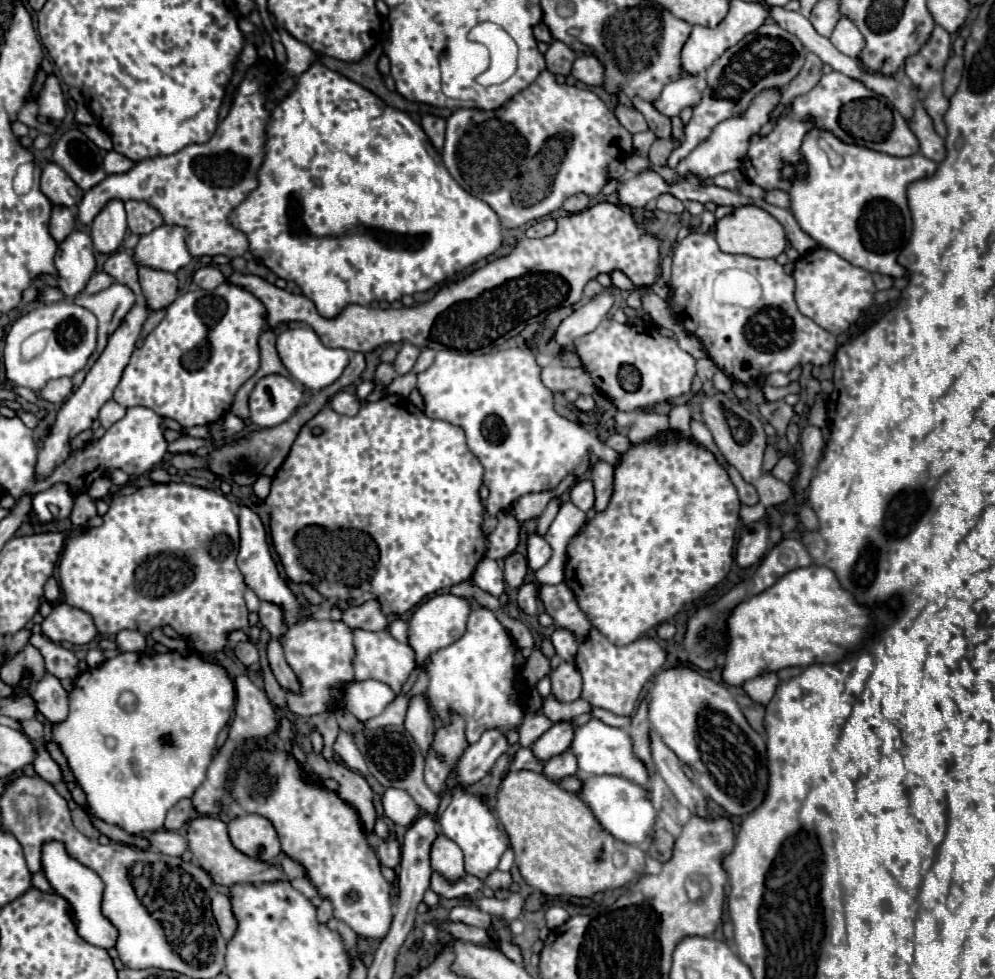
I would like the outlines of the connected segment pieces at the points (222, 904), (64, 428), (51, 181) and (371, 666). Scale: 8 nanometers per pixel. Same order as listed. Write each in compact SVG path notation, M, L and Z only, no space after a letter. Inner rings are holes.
M217 894L217 896L213 896L211 904L213 904L213 914L215 914L215 920L219 924L219 930L221 930L223 938L231 940L233 932L237 930L237 918L233 916L233 910L231 910L231 904L229 904L229 896Z
M137 304L129 314L127 318L123 320L123 324L119 326L119 330L109 338L109 344L107 348L103 350L103 354L99 356L99 360L91 366L91 370L87 372L85 376L85 382L63 402L63 406L59 408L57 412L57 418L55 418L55 424L51 426L47 438L43 440L43 446L39 450L39 456L37 456L37 476L39 478L45 478L45 476L51 476L53 474L53 468L57 468L57 464L61 464L69 454L71 454L71 446L69 442L83 430L87 430L93 420L97 418L101 406L111 398L113 394L113 388L119 384L121 380L121 374L129 362L129 356L133 354L135 350L135 338L139 338L139 332L141 332L141 326L143 322L147 320L149 316L149 310L145 304Z
M47 162L41 172L41 192L59 206L77 206L83 198L83 190L67 176L67 172L55 162Z
M355 630L353 632L353 646L355 646L355 656L353 656L353 670L355 670L355 682L363 680L379 680L387 684L395 694L401 692L403 684L411 676L411 672L417 666L417 656L413 648L407 644L397 642L387 630L383 632L365 632L365 630Z

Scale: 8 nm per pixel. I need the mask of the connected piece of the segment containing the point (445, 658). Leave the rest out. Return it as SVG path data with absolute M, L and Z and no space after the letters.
M487 608L471 610L467 620L467 632L451 646L433 652L419 666L429 674L427 700L435 714L449 722L451 714L465 718L465 736L469 744L475 744L485 730L497 728L499 732L517 730L523 720L521 697L524 683L515 670L515 644L497 616Z

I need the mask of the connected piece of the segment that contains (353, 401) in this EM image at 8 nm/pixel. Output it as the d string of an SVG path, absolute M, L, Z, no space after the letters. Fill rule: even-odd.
M339 392L339 394L335 394L329 404L331 404L331 408L335 412L345 414L345 416L355 416L359 412L359 408L361 408L359 398L355 394L351 394L351 392Z

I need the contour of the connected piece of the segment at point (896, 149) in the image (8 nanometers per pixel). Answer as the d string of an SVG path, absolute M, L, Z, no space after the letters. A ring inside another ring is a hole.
M897 112L893 114L893 130L889 132L889 136L883 142L863 142L867 144L867 148L871 150L879 150L891 156L911 156L919 152L919 142L915 138L915 134L911 132L911 128L907 126L907 120Z

